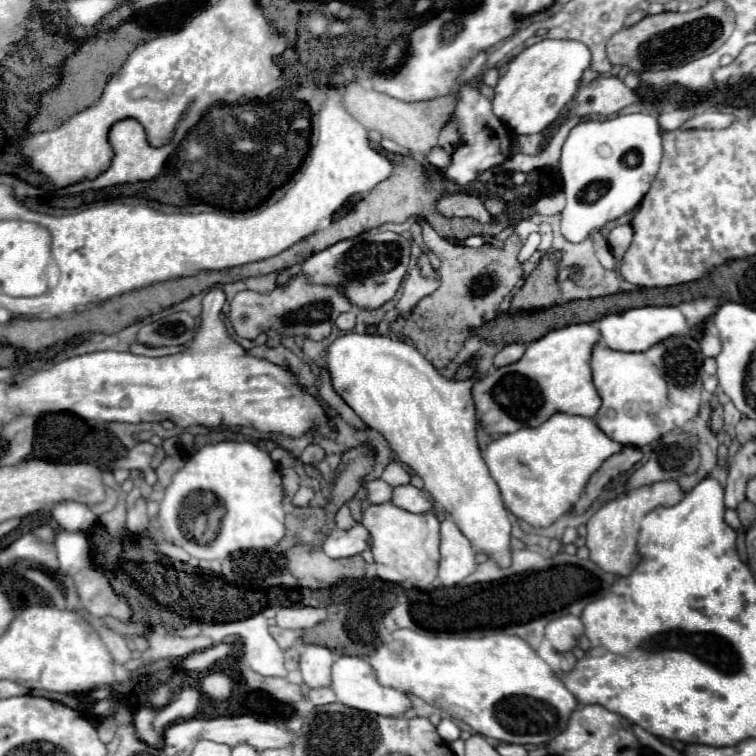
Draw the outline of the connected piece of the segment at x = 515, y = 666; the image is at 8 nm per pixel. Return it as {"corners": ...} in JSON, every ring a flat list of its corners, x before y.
{"corners":[[424,628,396,630,390,642,384,642,372,656,366,658,378,676,382,686,398,688,406,694,414,694,428,704,446,710,452,718,460,718,472,730,482,736,520,746,544,746,568,728,572,712,578,708,578,700,564,686,558,674,546,664,534,648,514,634,492,634,482,638,436,634]]}

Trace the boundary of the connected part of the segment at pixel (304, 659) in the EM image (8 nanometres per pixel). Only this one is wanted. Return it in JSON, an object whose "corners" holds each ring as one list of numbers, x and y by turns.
{"corners":[[304,646,304,652,300,656,300,672,308,688,326,688,332,682,332,664,334,654,332,650,324,646]]}

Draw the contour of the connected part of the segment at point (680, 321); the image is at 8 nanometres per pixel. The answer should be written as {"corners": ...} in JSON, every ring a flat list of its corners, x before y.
{"corners":[[650,306,650,308,632,308,622,314,604,316,598,322,598,330,602,336,602,344,620,350,620,352,644,352,672,336,684,336,686,334,686,318,678,310,678,306]]}

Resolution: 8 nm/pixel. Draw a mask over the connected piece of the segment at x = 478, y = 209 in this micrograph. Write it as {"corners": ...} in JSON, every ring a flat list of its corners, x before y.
{"corners":[[466,194,446,196,438,202,438,206,440,206,440,212,448,216,470,216,470,218,478,218,480,222,492,220,492,216,484,210,482,202,474,196,466,196]]}

